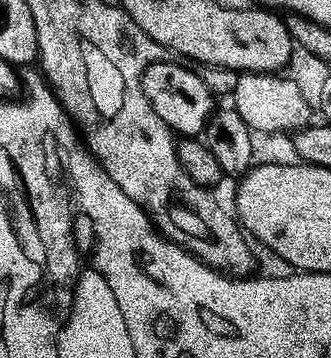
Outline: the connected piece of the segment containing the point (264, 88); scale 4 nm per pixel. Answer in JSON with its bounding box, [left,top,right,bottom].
[233,73,315,135]

